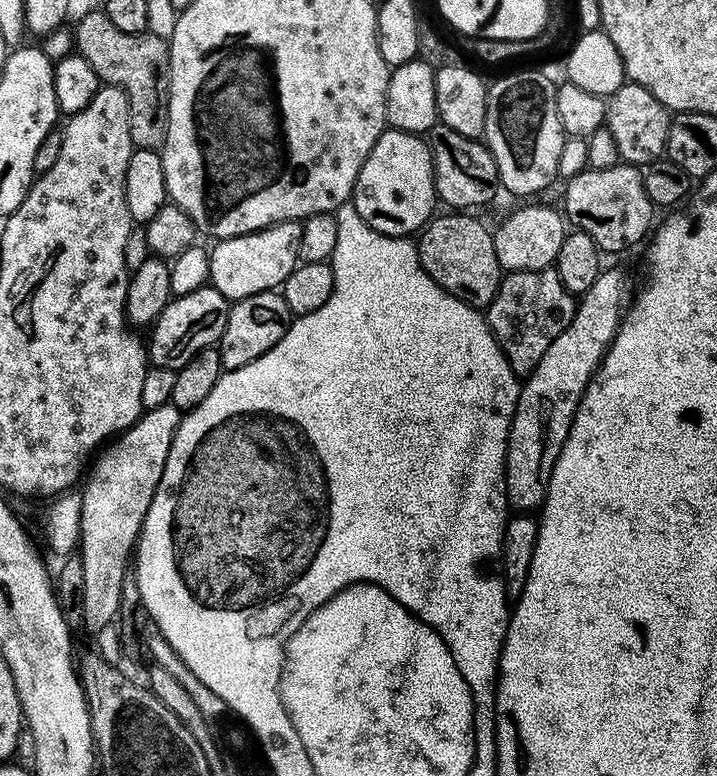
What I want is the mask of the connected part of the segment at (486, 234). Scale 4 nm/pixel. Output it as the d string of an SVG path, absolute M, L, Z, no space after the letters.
M452 210L447 213L449 216L433 215L432 219L420 229L418 239L415 241L416 249L420 255L420 264L454 298L466 302L471 308L487 309L488 303L496 297L496 291L502 279L502 269L492 241L492 232L480 220L475 220L475 215L465 214L460 210Z

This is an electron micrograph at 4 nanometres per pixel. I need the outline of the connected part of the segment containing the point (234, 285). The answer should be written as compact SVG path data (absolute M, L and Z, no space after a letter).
M281 222L258 232L247 232L241 236L217 239L210 248L208 274L211 287L217 288L228 301L235 302L250 294L271 292L283 285L298 263L298 238L300 224Z

